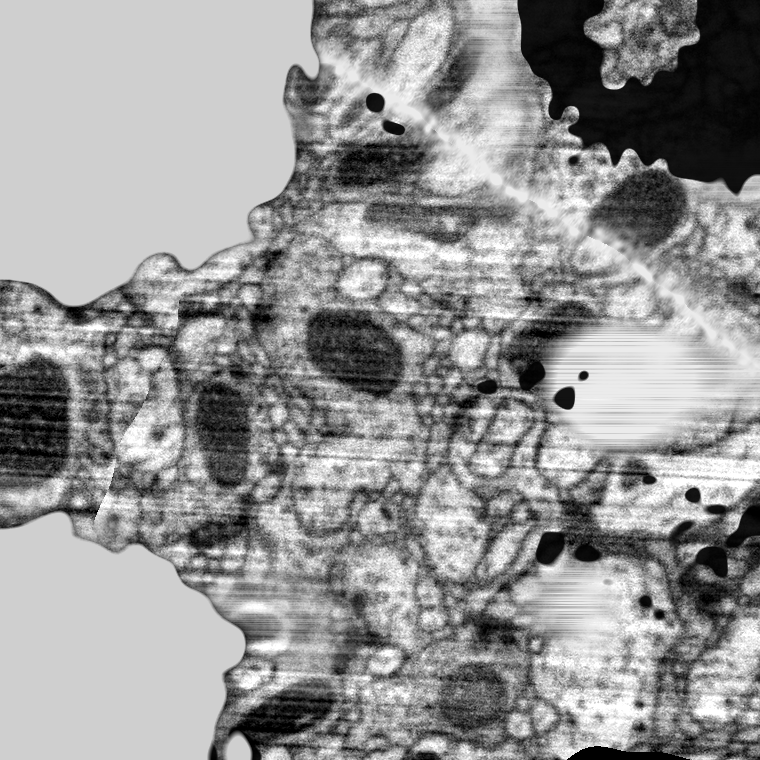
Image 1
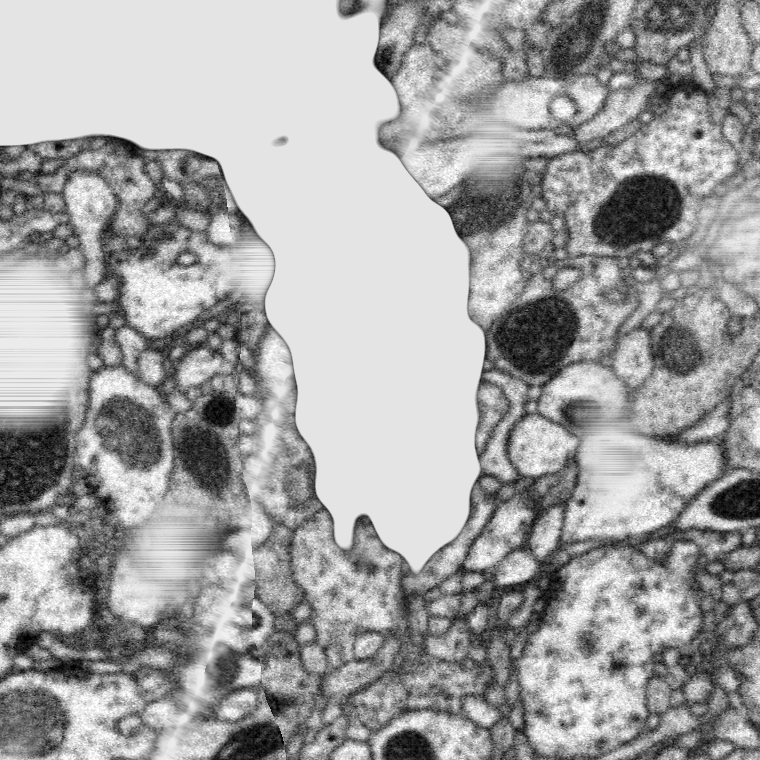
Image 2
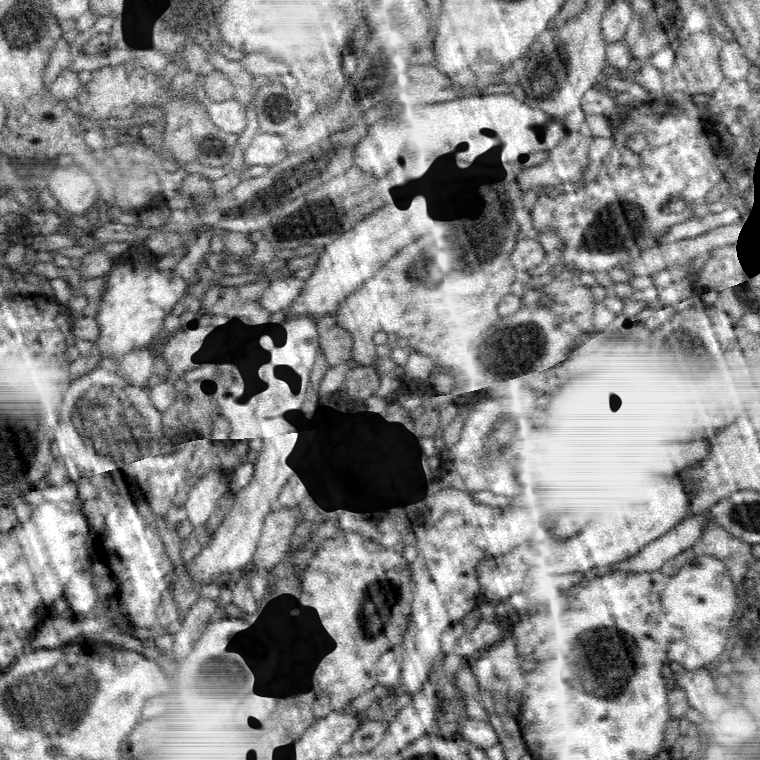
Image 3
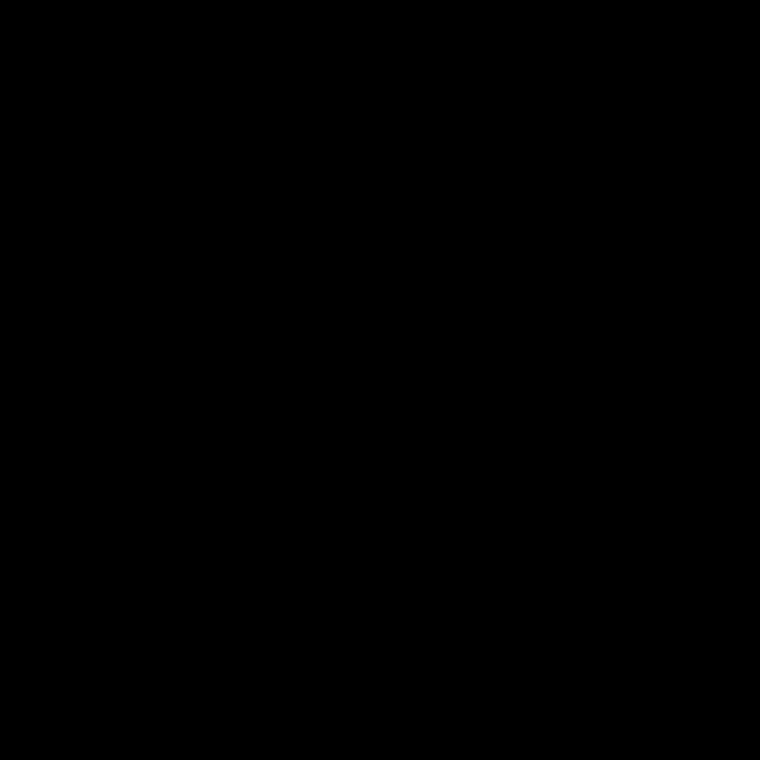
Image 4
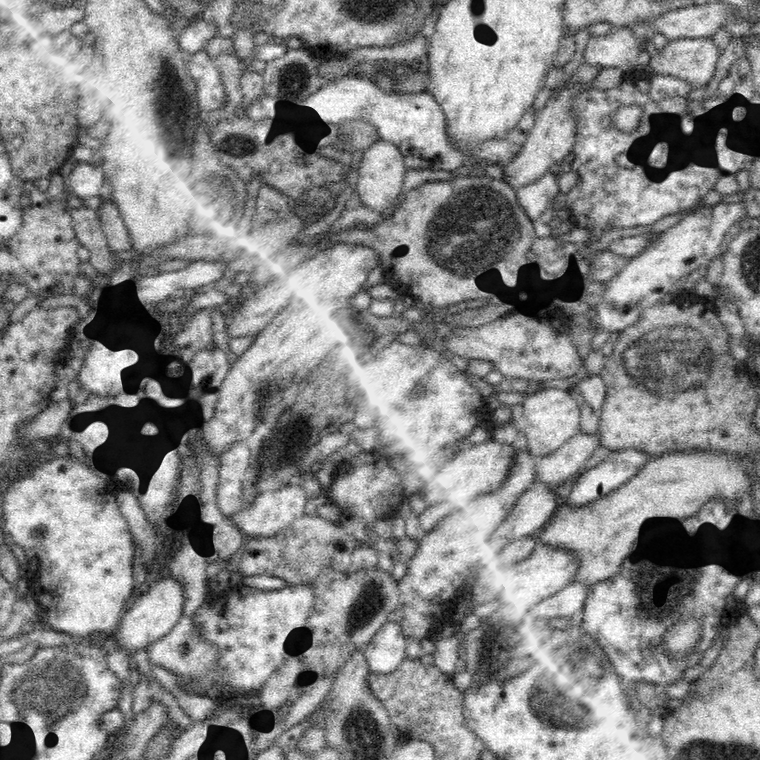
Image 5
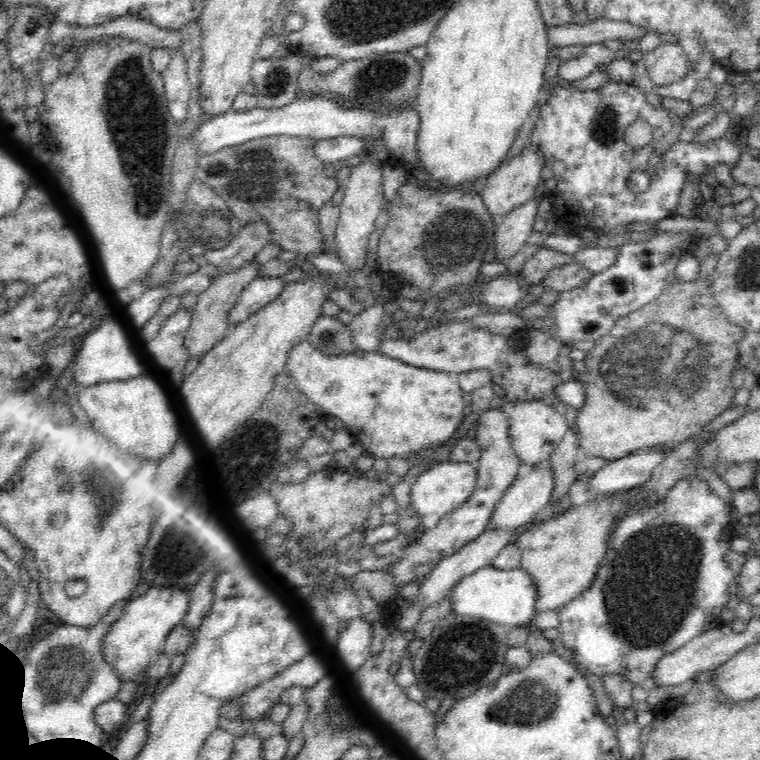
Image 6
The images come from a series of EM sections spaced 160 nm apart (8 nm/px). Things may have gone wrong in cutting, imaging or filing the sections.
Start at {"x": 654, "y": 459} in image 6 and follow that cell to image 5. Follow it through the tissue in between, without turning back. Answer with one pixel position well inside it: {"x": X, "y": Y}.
{"x": 621, "y": 466}

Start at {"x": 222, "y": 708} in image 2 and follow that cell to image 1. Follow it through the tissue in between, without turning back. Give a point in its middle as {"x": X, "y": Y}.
{"x": 245, "y": 673}

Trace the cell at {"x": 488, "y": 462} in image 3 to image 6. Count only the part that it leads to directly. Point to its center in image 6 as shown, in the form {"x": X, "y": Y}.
{"x": 393, "y": 410}

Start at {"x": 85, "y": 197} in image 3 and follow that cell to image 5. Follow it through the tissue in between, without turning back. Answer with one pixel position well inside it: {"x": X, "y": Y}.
{"x": 85, "y": 181}

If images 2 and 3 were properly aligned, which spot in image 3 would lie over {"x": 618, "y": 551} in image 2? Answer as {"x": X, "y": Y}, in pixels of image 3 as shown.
{"x": 634, "y": 562}

